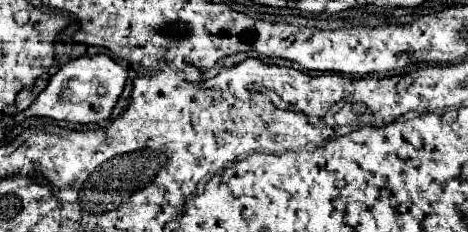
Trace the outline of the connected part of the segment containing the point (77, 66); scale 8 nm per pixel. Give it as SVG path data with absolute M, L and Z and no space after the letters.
M93 54L69 60L49 80L47 88L35 98L35 102L19 114L19 120L41 116L71 124L99 124L109 118L113 106L117 104L119 94L123 92L125 80L127 80L127 70L107 54Z

